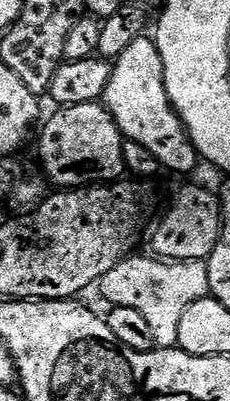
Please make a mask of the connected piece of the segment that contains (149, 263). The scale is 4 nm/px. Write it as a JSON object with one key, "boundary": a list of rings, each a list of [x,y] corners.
{"boundary":[[[130,256],[115,264],[115,268],[101,278],[99,291],[110,307],[135,308],[135,312],[141,313],[155,336],[155,347],[176,347],[183,312],[187,312],[195,300],[209,294],[209,267],[204,261],[171,262],[152,256],[137,257]]]}

